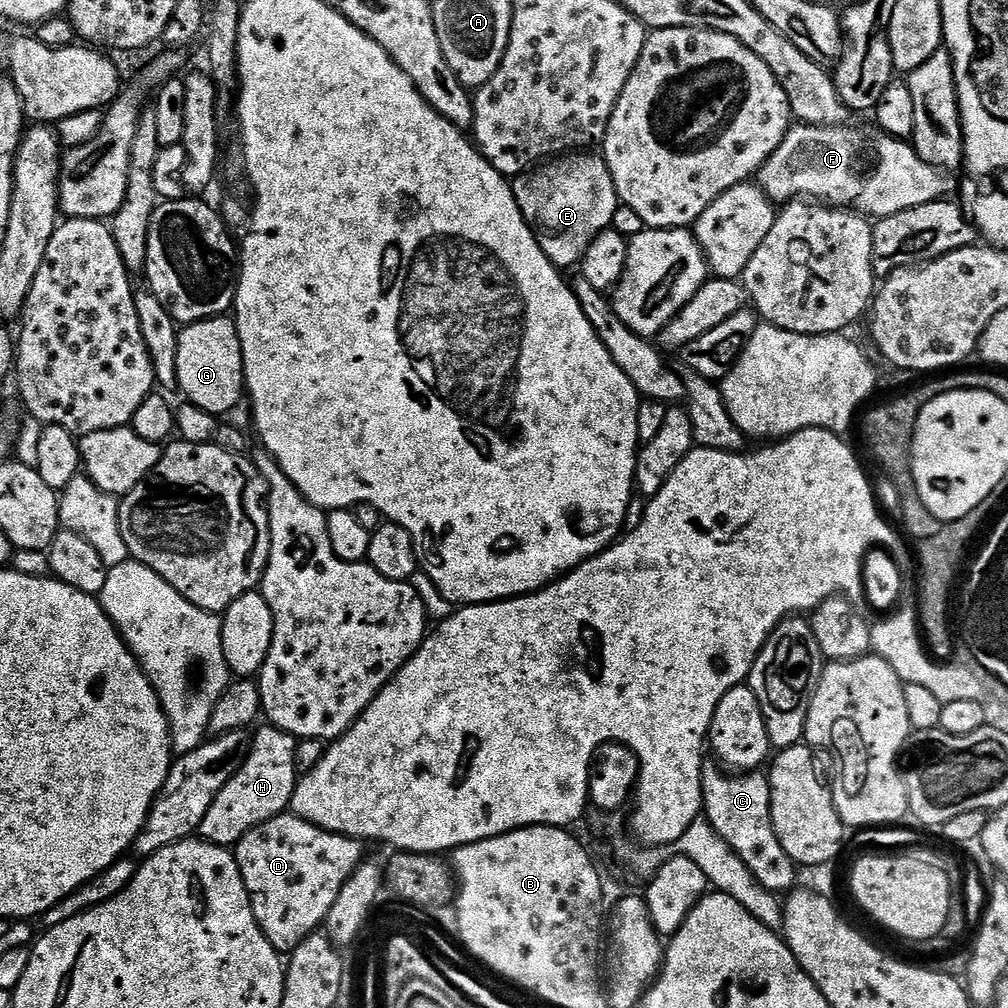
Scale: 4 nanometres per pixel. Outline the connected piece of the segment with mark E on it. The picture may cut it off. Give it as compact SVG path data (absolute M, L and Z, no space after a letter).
M561 154L527 172L521 172L511 181L511 186L514 198L518 202L518 210L522 210L546 258L550 258L553 266L561 270L572 270L579 265L594 238L598 238L600 232L612 227L614 210L618 207L614 178L603 155L600 154Z

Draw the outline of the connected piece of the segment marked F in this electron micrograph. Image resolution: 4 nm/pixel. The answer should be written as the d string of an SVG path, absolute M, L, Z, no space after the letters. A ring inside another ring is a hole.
M793 123L782 146L761 166L758 187L780 206L811 198L838 208L853 208L869 218L926 206L949 195L951 175L922 162L909 141L852 127Z

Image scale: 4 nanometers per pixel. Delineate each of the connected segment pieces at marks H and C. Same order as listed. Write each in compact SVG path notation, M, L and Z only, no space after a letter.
M264 726L260 733L252 736L252 749L246 762L222 786L218 798L210 802L206 818L202 818L199 835L212 844L235 846L254 826L260 826L270 818L281 815L291 805L292 795L298 779L295 770L297 737L281 728Z
M708 762L702 770L702 794L703 815L730 846L730 850L734 850L734 854L738 854L738 858L746 862L750 874L754 874L754 878L766 890L777 894L787 893L793 887L791 884L796 880L798 868L786 854L786 850L782 850L778 834L774 834L767 775L760 770L729 774L719 763Z

